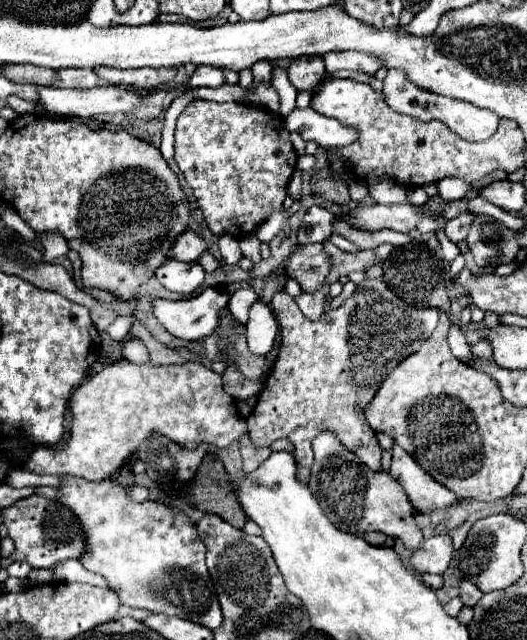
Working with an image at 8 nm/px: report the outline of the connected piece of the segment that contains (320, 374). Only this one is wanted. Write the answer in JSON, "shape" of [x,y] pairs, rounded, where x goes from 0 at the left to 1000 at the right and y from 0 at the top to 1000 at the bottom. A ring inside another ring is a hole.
{"shape":[[[694,434],[687,444],[676,447],[672,459],[645,481],[615,488],[603,500],[581,497],[562,478],[558,466],[539,453],[516,463],[512,481],[528,500],[535,534],[531,534],[528,563],[512,588],[505,591],[497,613],[490,616],[490,628],[478,647],[467,653],[478,694],[497,700],[497,697],[512,697],[528,684],[546,684],[558,694],[554,713],[562,725],[592,725],[592,688],[611,672],[630,672],[664,706],[679,709],[702,734],[717,738],[725,700],[717,697],[710,672],[694,663],[694,653],[687,650],[687,638],[698,631],[698,625],[706,625],[721,597],[770,556],[789,550],[801,541],[801,534],[824,519],[835,484],[774,478],[767,469],[755,469],[755,463],[748,463],[748,456],[740,456],[740,450],[717,434]]]}

